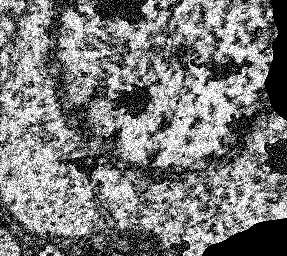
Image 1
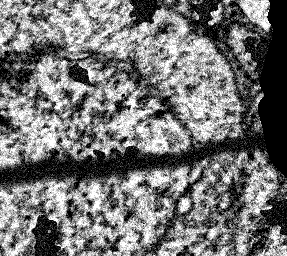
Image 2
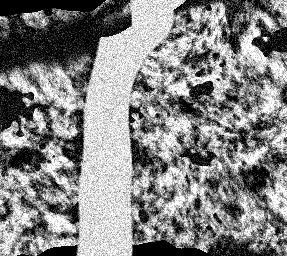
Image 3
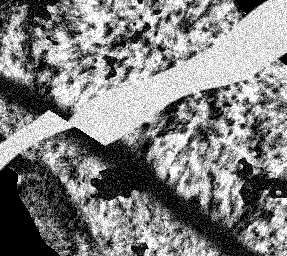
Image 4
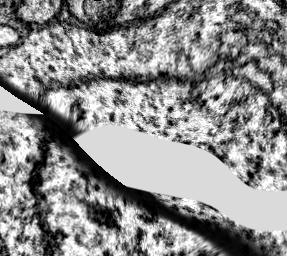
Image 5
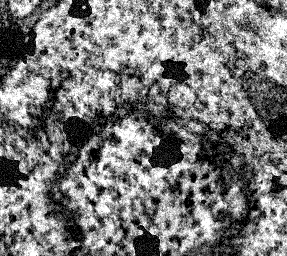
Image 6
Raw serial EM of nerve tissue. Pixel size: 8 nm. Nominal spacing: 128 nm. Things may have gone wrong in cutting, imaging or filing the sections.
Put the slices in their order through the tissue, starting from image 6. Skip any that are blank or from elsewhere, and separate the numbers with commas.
6, 1, 4, 2, 5, 3

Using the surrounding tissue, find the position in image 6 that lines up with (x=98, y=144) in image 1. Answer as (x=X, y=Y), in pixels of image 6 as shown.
(x=106, y=98)

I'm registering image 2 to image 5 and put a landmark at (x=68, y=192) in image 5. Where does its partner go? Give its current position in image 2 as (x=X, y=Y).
(x=35, y=70)

